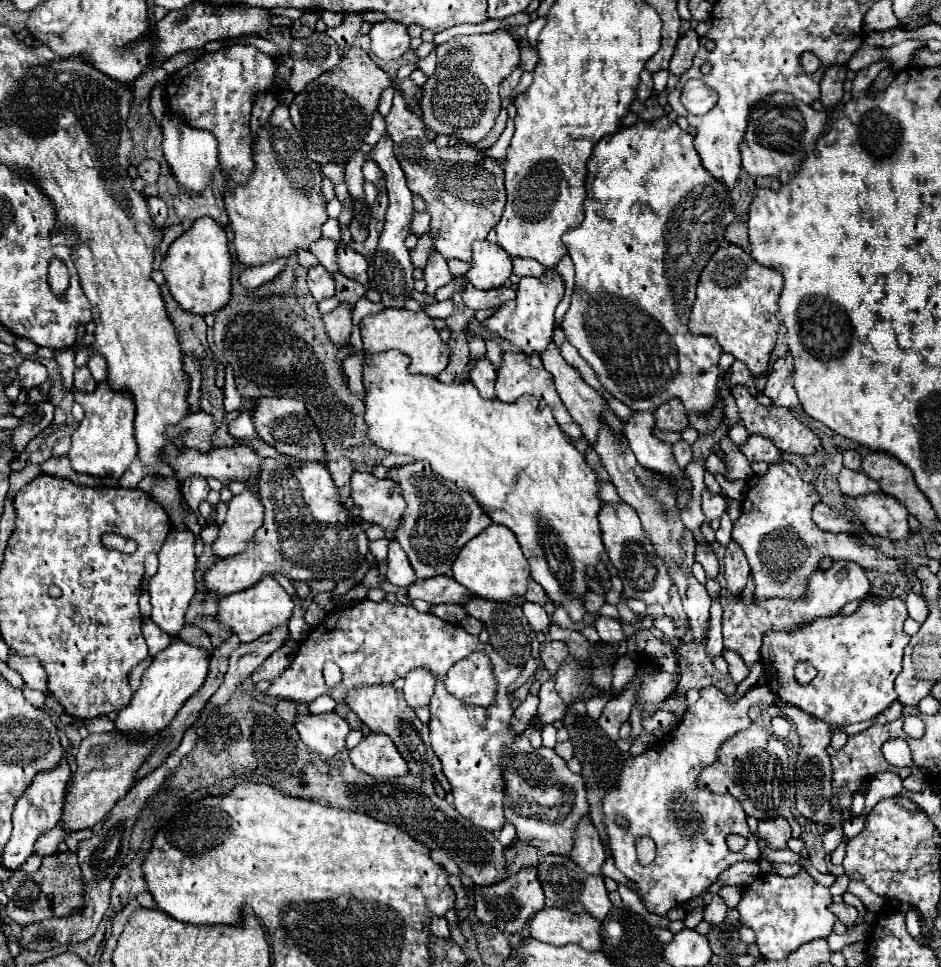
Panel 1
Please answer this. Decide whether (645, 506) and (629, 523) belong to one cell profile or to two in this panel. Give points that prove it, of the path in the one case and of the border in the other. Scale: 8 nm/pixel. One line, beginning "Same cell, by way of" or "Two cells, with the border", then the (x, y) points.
Two cells, with the border (622, 502), (635, 508), (646, 536), (653, 543), (658, 556), (661, 556), (666, 564)

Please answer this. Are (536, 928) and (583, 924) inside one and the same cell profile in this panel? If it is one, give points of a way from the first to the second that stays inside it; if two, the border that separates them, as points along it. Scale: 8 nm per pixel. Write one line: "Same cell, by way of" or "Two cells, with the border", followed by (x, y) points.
Same cell, by way of (583, 925)

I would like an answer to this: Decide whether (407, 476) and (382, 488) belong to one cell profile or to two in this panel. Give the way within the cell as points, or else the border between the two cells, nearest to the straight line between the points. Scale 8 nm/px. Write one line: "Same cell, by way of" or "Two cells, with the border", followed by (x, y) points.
Two cells, with the border (388, 477), (393, 479), (393, 481), (398, 481), (398, 484), (401, 486), (401, 495), (406, 501), (402, 523), (394, 532)

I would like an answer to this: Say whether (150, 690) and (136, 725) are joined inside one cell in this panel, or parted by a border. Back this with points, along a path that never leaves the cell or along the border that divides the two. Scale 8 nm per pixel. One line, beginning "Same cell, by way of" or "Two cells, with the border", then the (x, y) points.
Same cell, by way of (144, 708)

